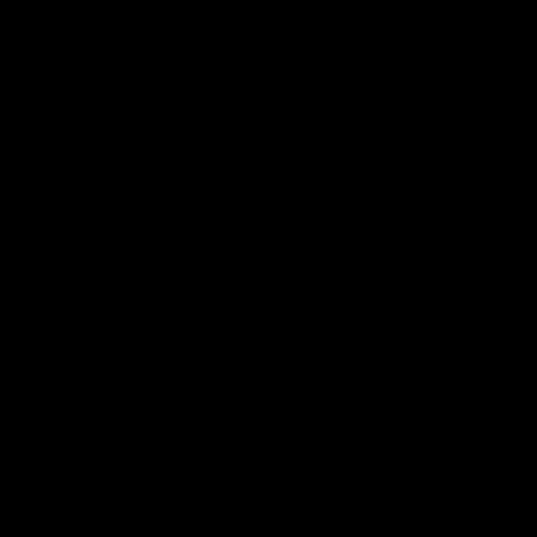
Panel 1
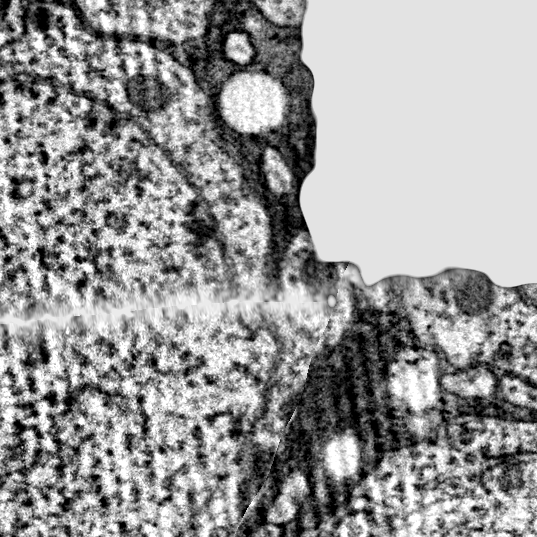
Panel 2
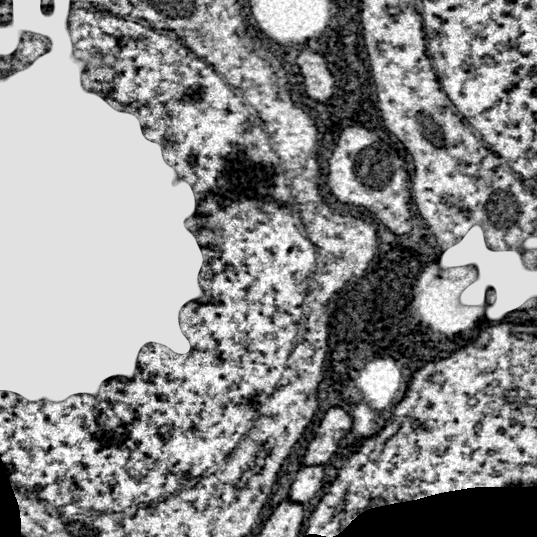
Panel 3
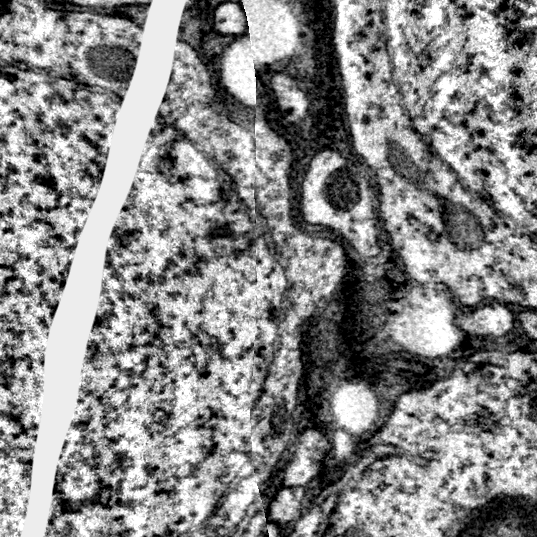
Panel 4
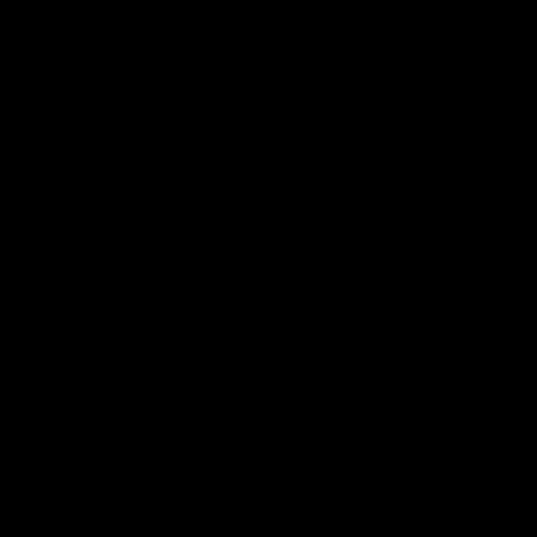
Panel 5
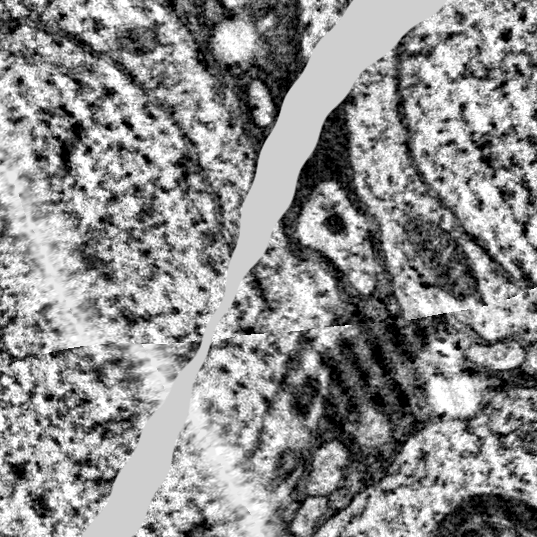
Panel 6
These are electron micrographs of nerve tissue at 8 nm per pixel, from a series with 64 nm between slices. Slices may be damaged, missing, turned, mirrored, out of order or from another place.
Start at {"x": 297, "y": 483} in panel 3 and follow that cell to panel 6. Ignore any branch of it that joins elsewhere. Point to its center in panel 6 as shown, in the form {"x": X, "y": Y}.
{"x": 313, "y": 508}

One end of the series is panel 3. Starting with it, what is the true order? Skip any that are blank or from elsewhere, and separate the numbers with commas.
3, 4, 2, 6

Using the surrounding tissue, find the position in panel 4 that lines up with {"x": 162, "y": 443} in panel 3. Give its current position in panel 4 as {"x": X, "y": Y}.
{"x": 131, "y": 510}

